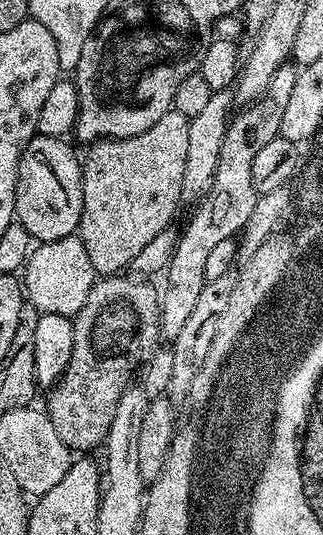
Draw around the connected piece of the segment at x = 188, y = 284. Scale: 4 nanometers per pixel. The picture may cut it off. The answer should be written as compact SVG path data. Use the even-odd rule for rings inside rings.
M293 63L282 64L280 70L272 74L272 82L268 82L266 93L247 103L243 107L246 109L227 123L216 174L210 187L193 205L194 213L191 214L186 229L181 229L170 264L164 271L166 285L161 285L158 301L158 327L163 341L173 342L180 334L184 322L188 322L188 317L192 315L192 310L200 299L200 290L204 290L206 285L208 253L220 242L237 237L237 232L253 218L254 208L259 207L259 193L254 189L252 180L252 160L268 142L280 135L280 118L284 118L288 94L292 94L292 86L296 86L297 77L298 72Z

